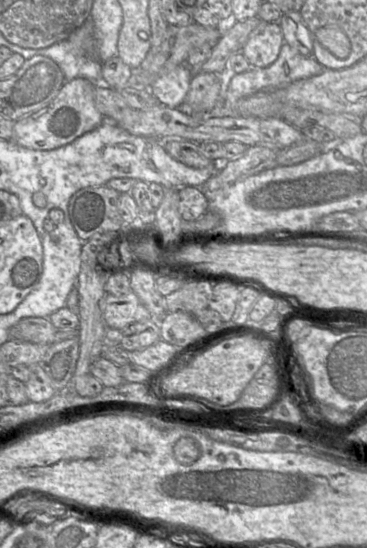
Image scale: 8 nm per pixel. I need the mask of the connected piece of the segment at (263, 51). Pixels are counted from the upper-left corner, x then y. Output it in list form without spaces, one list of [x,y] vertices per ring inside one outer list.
[[[262,21],[252,31],[242,53],[251,67],[264,68],[276,61],[283,44],[283,33],[279,23]]]

